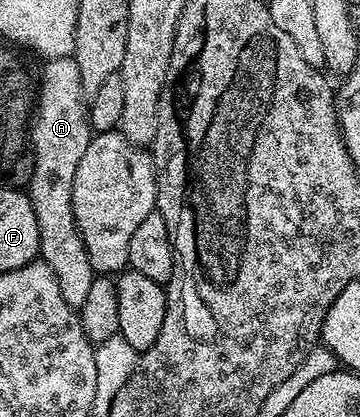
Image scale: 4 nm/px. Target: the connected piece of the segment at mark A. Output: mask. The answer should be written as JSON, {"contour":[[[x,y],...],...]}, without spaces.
{"contour":[[[74,57],[50,59],[42,67],[40,80],[43,89],[38,100],[42,109],[38,126],[35,126],[38,170],[29,188],[39,229],[39,258],[53,268],[53,276],[57,276],[57,288],[61,288],[65,304],[78,308],[85,304],[85,296],[97,277],[89,264],[89,252],[85,252],[85,244],[73,216],[73,176],[77,176],[77,164],[81,164],[81,156],[85,156],[85,148],[89,148],[93,131],[87,121],[88,103]]]}

